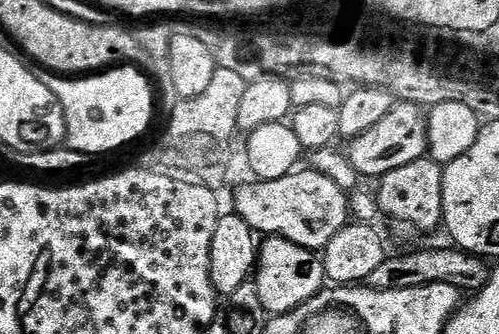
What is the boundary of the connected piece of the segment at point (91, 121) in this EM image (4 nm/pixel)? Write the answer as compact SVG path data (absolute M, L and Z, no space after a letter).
M119 64L114 68L107 68L104 74L98 74L98 72L92 73L90 76L84 76L82 78L62 78L61 76L53 76L53 72L41 72L41 69L37 65L31 66L33 76L37 76L41 80L41 84L45 84L45 88L49 88L49 92L53 92L53 96L57 96L57 100L61 104L63 109L63 115L65 116L65 124L67 125L67 140L66 145L72 150L81 152L88 156L94 156L94 154L111 154L114 150L119 150L122 146L127 146L130 142L135 142L147 129L151 126L151 121L155 118L155 94L151 91L151 82L138 70L135 66L127 66L128 64Z

